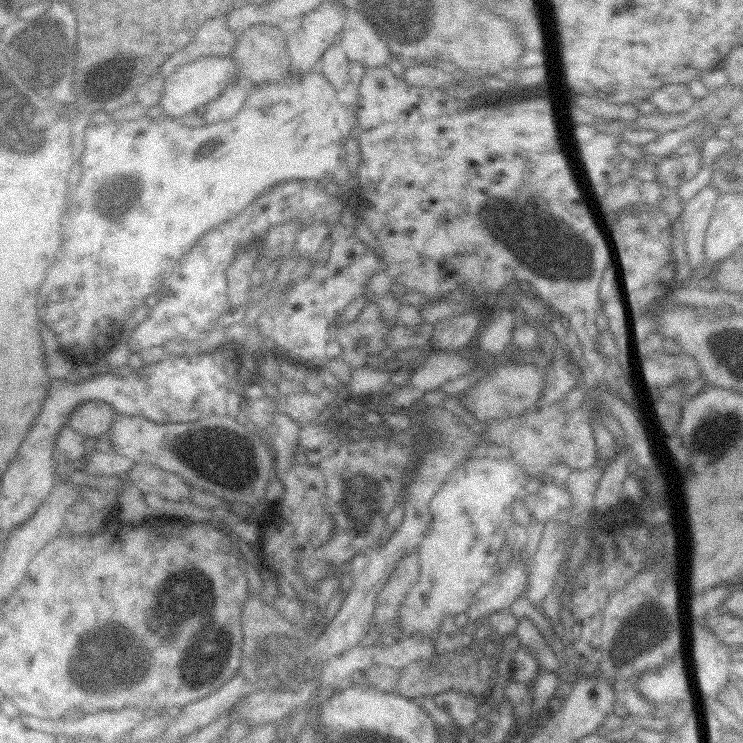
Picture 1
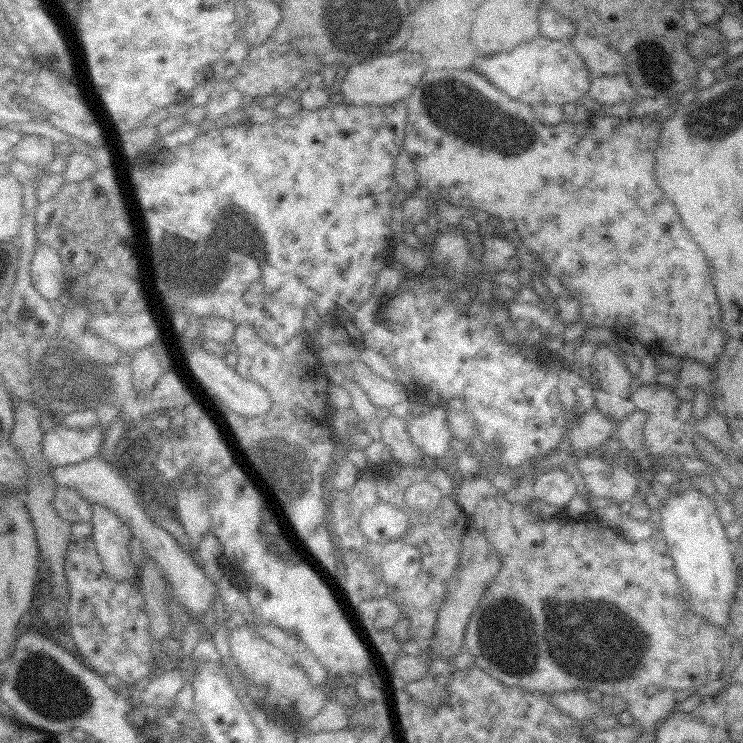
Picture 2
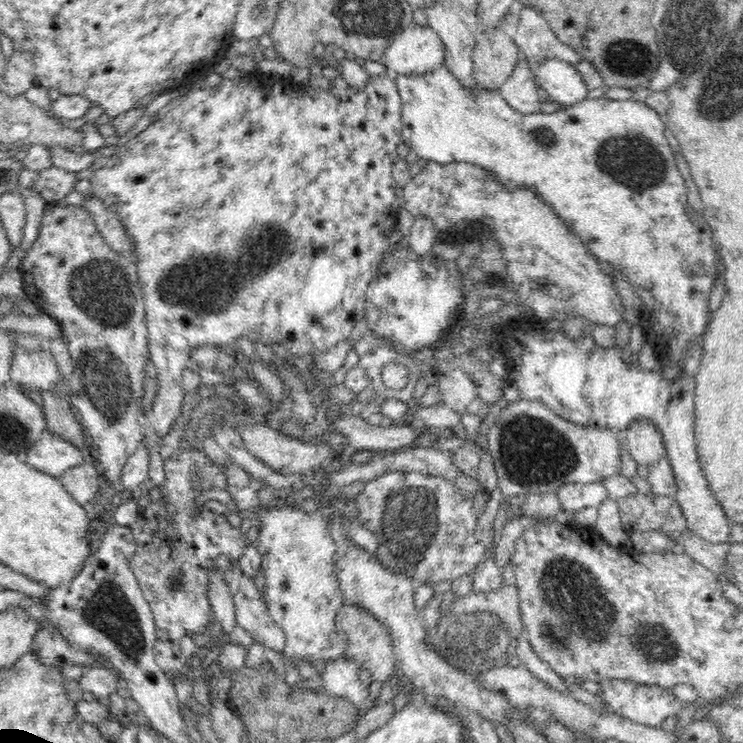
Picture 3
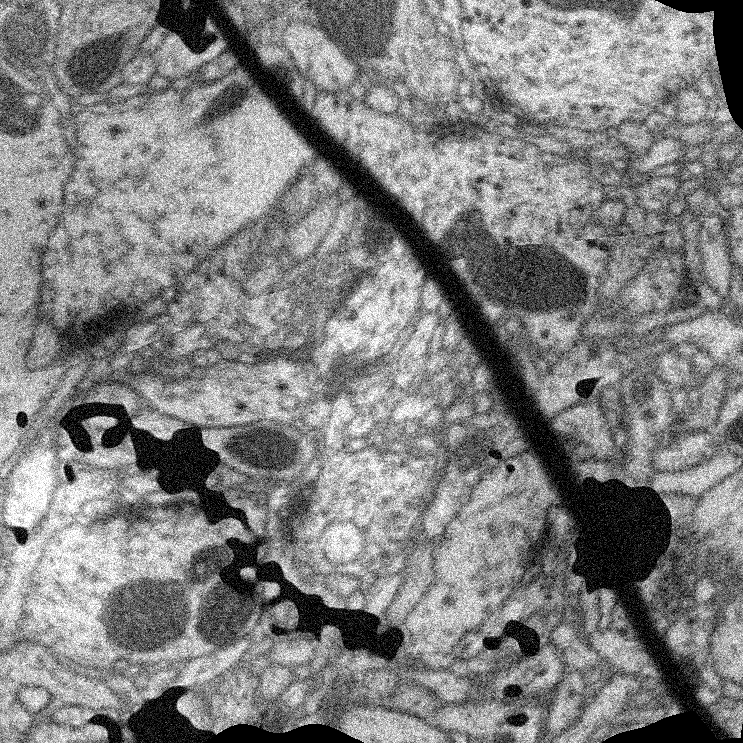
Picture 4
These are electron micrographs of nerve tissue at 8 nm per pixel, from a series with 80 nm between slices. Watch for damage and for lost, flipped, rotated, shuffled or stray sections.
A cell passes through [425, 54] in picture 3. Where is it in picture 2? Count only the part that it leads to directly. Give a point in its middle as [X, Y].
[386, 78]

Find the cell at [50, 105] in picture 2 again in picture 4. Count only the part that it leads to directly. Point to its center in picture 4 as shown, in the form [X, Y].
[692, 108]

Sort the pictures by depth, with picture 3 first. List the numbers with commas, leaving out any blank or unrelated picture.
3, 1, 4, 2

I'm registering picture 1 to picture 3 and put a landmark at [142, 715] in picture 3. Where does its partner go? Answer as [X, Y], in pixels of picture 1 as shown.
[604, 723]

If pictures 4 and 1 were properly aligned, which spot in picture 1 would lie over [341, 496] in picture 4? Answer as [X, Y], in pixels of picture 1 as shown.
[304, 518]

